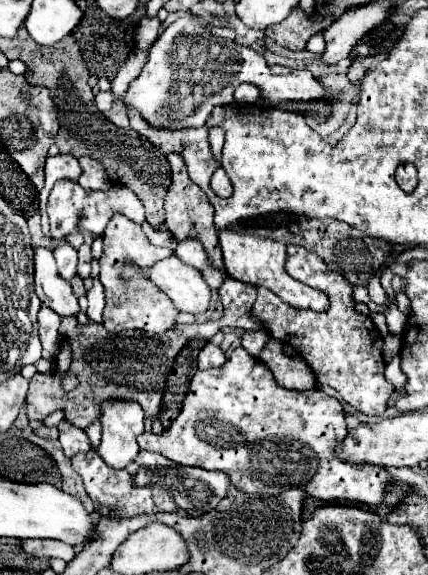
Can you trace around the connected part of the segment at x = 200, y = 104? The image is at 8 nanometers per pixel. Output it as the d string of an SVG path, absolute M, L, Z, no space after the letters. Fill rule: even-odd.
M185 16L167 26L165 32L153 42L141 74L125 92L123 104L127 110L137 110L141 118L145 118L149 126L157 126L157 130L201 128L215 106L225 106L235 100L233 90L243 82L259 86L263 90L261 98L269 100L271 104L283 100L335 98L309 70L299 68L281 76L271 74L265 58L259 52L233 40L213 36L197 22L195 16Z

